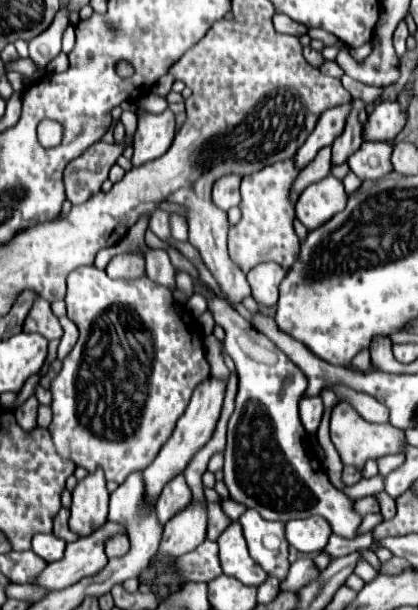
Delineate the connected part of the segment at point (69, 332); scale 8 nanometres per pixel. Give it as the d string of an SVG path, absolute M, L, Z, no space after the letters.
M59 317L61 327L63 327L63 337L61 337L61 345L59 345L59 359L65 357L65 353L69 353L77 341L77 325L73 325L73 321L69 321L69 317Z

